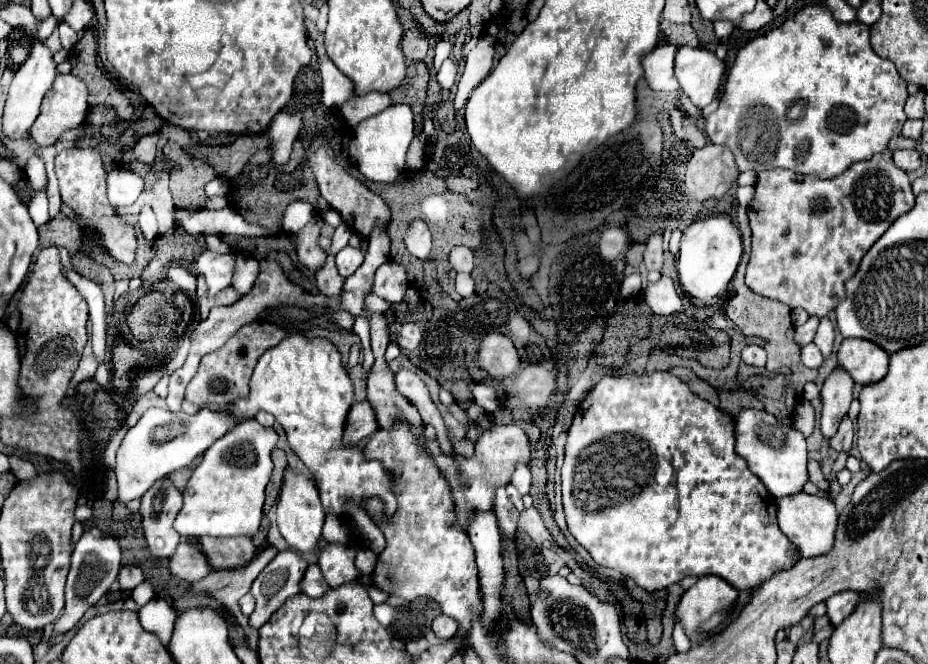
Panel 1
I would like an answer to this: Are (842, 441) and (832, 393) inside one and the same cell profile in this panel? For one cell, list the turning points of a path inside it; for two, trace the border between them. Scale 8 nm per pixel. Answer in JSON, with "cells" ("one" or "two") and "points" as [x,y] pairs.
{"cells":"two","points":[[830,440],[838,432],[841,420],[845,416],[847,416]]}

